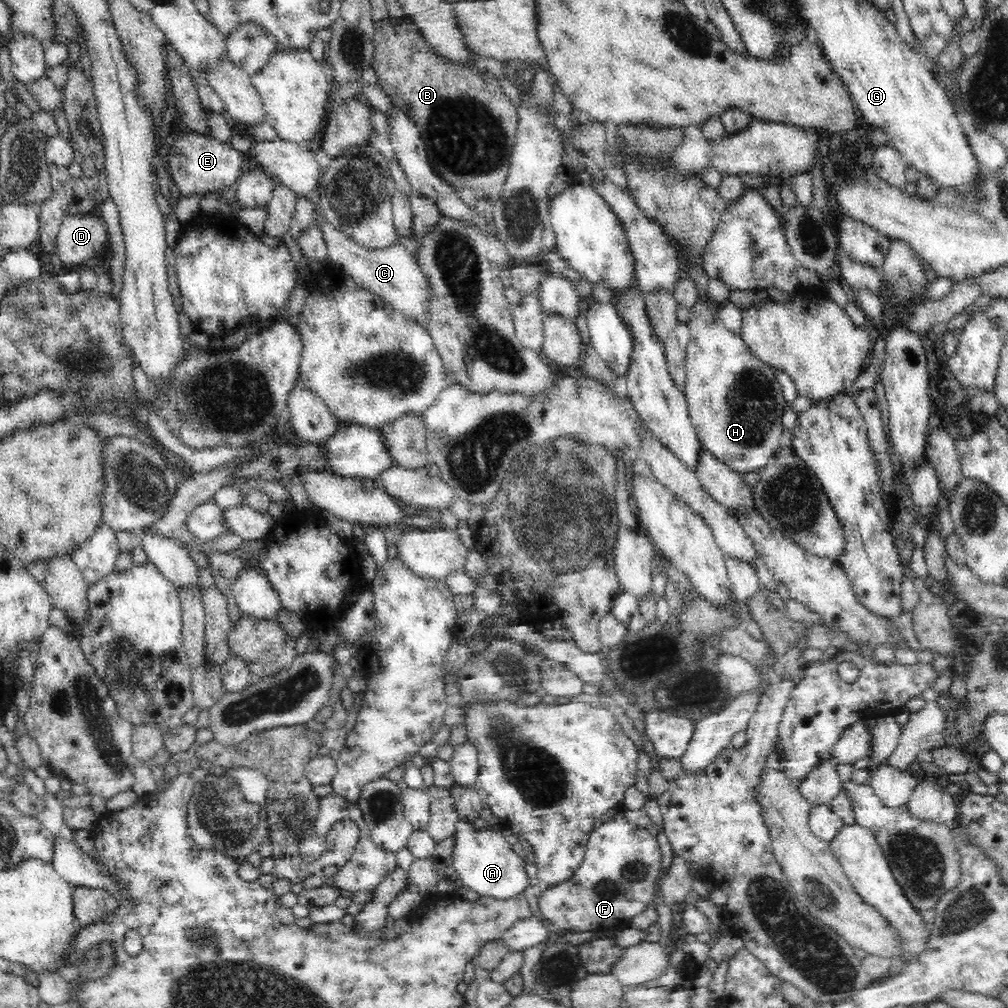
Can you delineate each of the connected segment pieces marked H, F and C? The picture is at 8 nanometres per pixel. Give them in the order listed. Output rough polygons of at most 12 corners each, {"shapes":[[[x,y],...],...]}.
{"shapes":[[[699,290],[683,388],[703,448],[759,472],[784,430],[773,368]],[[618,812],[572,878],[544,887],[542,918],[621,931],[652,901],[656,836]],[[297,197],[298,238],[318,222],[327,258],[427,326],[426,277],[400,243],[368,249]]]}

